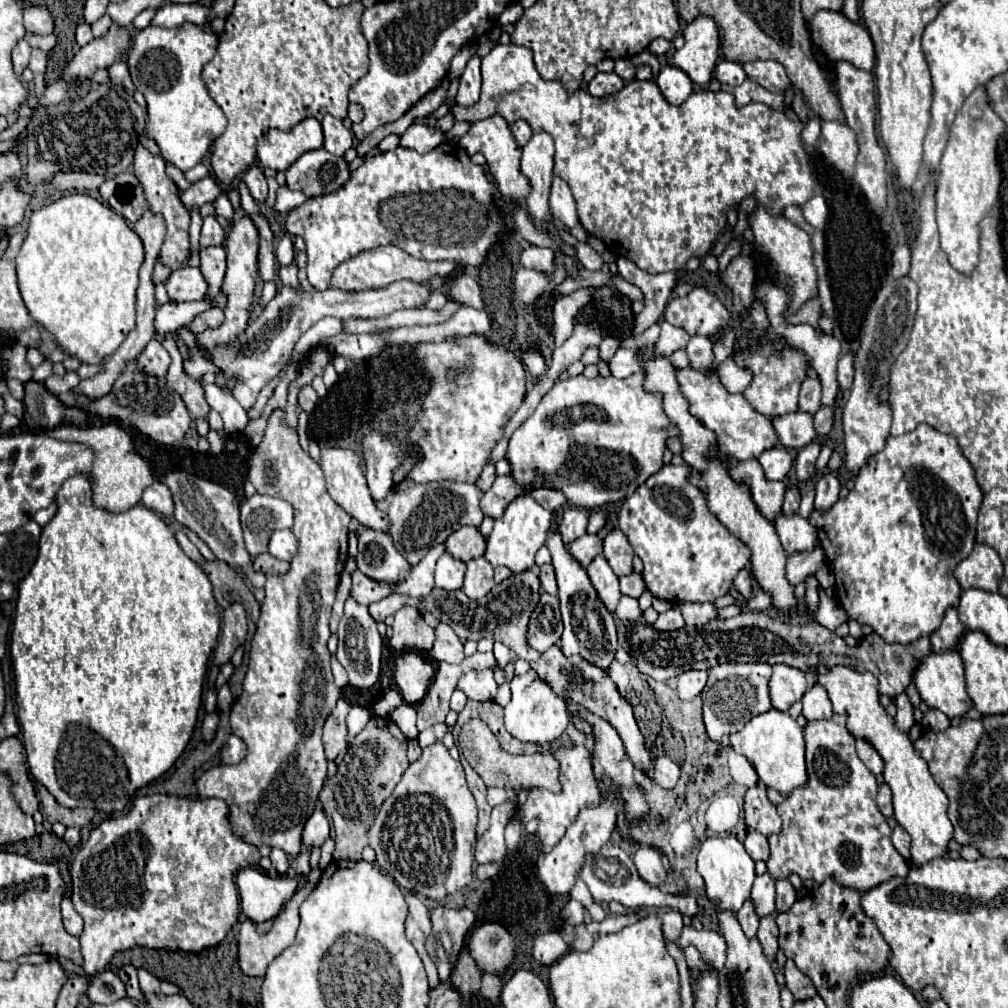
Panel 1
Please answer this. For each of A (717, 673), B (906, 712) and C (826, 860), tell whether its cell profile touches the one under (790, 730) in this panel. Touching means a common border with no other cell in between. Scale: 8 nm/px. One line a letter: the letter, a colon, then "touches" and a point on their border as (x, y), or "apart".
A: touches (747, 721)
B: apart
C: touches (805, 765)

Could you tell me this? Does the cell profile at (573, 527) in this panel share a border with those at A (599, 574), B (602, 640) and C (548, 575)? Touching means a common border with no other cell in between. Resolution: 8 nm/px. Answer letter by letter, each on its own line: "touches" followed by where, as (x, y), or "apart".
A: apart
B: touches (559, 535)
C: apart

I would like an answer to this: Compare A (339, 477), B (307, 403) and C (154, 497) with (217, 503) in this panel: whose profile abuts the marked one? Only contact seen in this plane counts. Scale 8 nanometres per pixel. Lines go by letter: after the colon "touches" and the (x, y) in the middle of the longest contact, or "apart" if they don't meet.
A: apart
B: apart
C: touches (170, 494)

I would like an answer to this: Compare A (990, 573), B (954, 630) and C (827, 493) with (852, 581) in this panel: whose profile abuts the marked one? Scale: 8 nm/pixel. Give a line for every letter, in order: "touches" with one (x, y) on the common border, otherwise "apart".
A: touches (958, 563)
B: touches (941, 620)
C: touches (829, 506)

